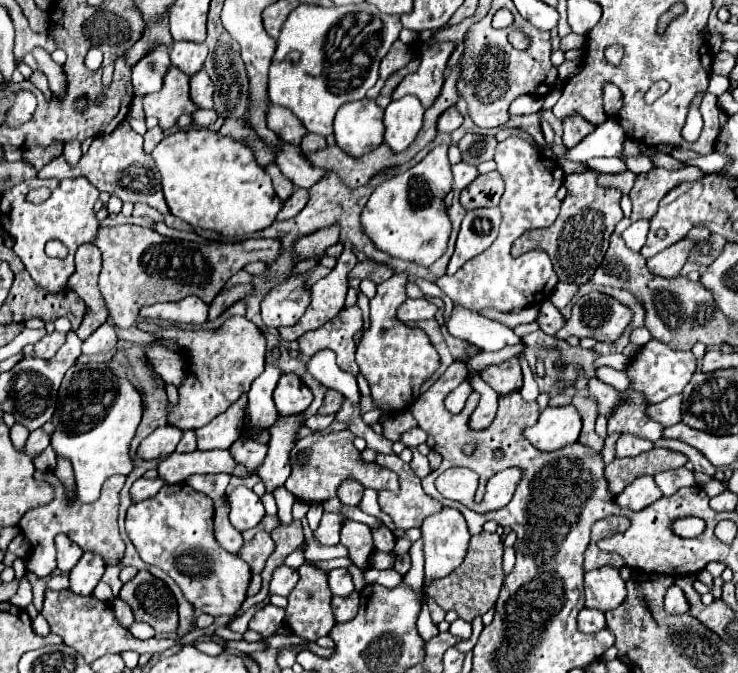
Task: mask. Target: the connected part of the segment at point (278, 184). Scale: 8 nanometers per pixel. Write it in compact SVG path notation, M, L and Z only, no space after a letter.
M269 164L269 166L265 166L265 172L271 176L271 180L273 180L273 188L275 188L277 196L279 196L281 200L287 200L287 198L293 194L295 184L293 184L289 178L285 178L285 176L281 174L281 170L277 168L277 164Z

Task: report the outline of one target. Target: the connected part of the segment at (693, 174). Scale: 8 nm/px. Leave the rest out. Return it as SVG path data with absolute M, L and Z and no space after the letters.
M687 166L677 172L669 172L665 168L655 168L647 174L639 174L629 192L629 198L633 204L631 220L633 222L641 220L641 218L649 220L657 212L659 200L667 192L671 192L681 182L697 182L701 176L705 176L705 172L695 166Z

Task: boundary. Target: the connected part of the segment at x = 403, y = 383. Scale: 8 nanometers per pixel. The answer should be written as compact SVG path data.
M393 274L377 286L377 294L369 302L371 322L357 346L357 364L371 386L371 398L375 408L381 410L381 420L409 410L417 396L421 396L423 382L441 366L441 358L429 336L421 328L409 328L397 320L397 308L407 300L405 284L407 274Z

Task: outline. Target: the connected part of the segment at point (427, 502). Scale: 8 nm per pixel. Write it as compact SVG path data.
M377 454L377 462L393 472L399 472L399 494L379 492L379 506L391 516L397 530L419 528L427 516L441 512L441 502L423 492L421 480L397 454Z

